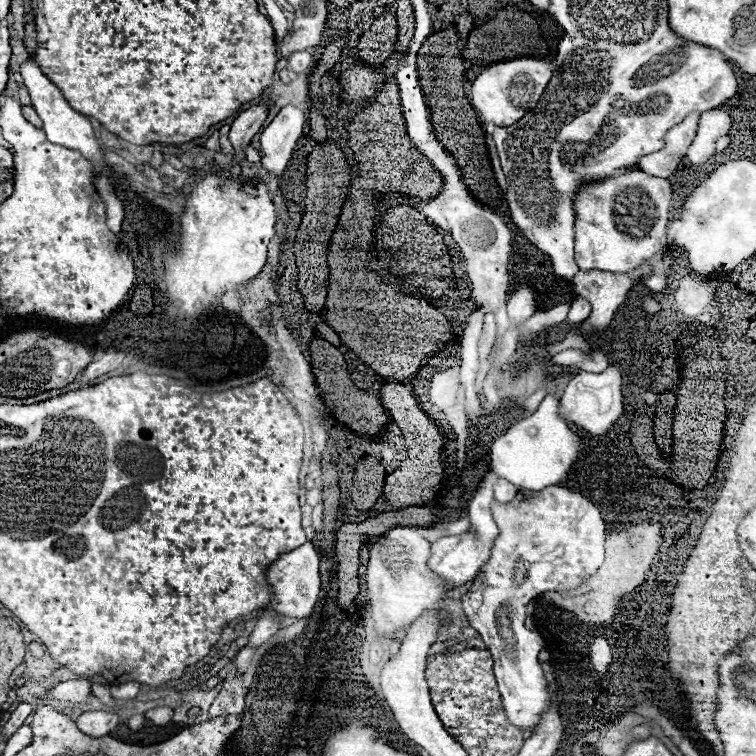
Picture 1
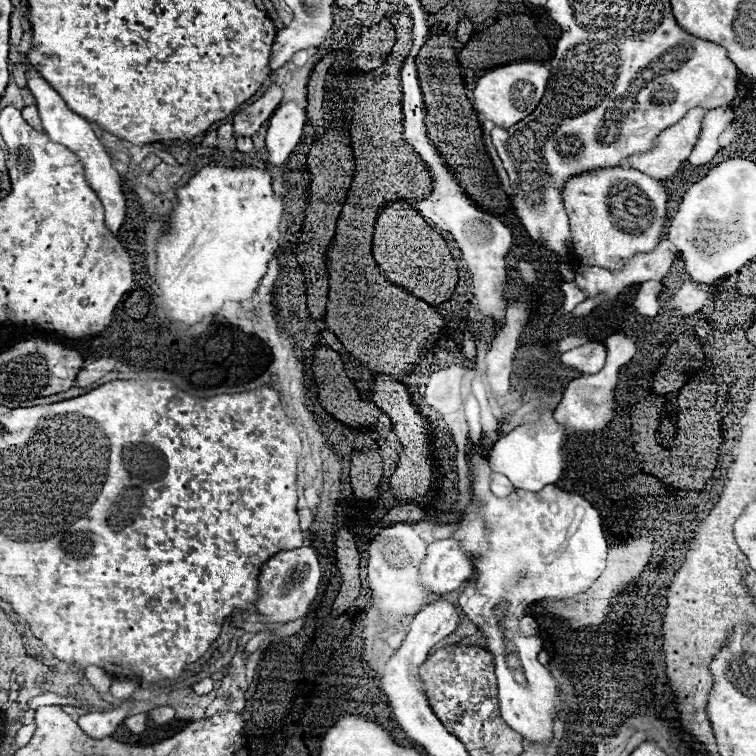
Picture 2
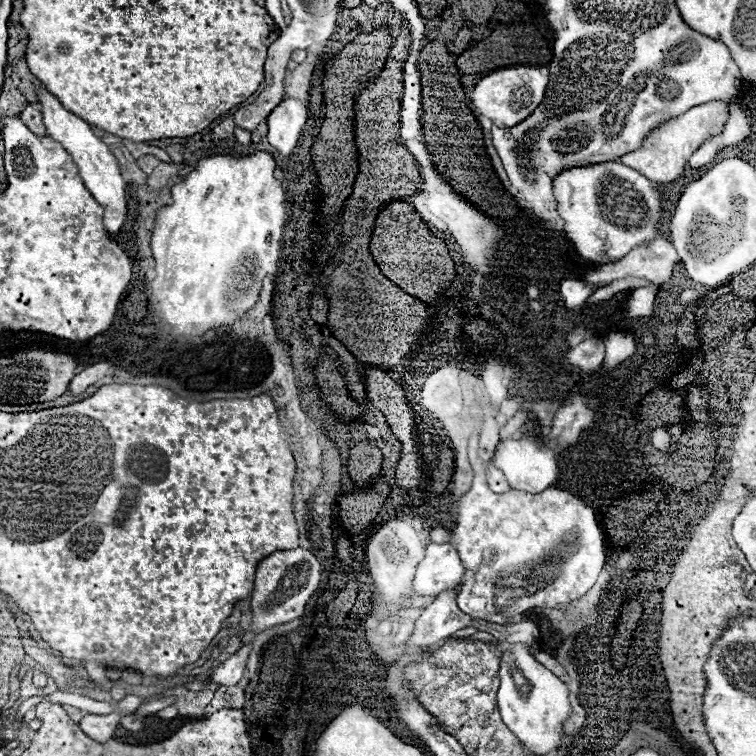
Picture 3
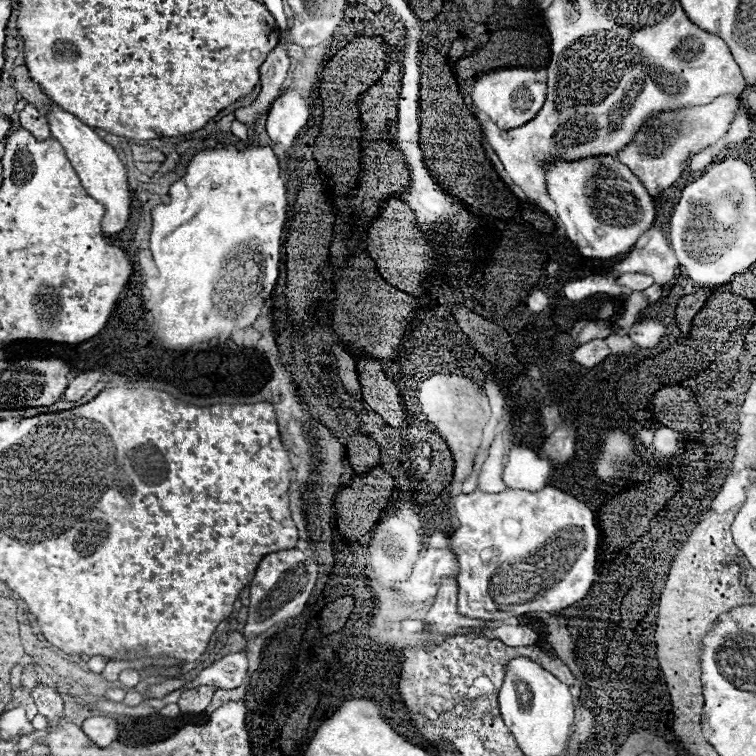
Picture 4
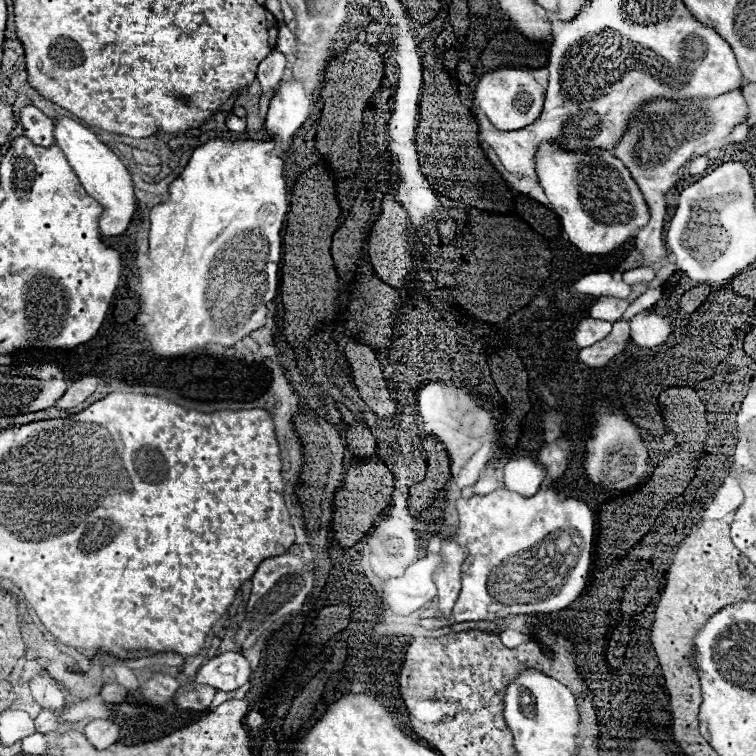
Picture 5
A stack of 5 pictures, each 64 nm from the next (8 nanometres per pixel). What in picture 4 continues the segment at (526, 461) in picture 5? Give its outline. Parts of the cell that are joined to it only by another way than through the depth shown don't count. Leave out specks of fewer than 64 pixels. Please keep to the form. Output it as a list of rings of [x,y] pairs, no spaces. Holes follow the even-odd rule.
[[[514,444],[506,456],[504,464],[504,482],[514,490],[538,492],[548,486],[554,474],[550,458],[538,454],[528,446]]]

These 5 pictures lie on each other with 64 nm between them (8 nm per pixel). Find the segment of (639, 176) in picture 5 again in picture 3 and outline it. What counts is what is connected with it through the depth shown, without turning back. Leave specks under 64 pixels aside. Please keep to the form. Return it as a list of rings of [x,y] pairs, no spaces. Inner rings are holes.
[[[708,102],[708,104],[702,104],[702,106],[694,106],[686,114],[664,122],[658,130],[654,130],[654,134],[650,134],[644,140],[640,150],[624,154],[620,158],[620,162],[638,170],[646,178],[650,178],[654,184],[672,182],[682,174],[682,170],[684,170],[688,158],[692,156],[692,152],[698,150],[700,144],[706,138],[710,138],[710,134],[720,132],[726,120],[728,120],[728,104],[726,102]],[[656,236],[650,244],[634,248],[626,258],[584,272],[582,282],[590,286],[608,286],[622,278],[644,278],[654,284],[664,284],[670,280],[676,262],[678,254],[672,242],[664,236]]]

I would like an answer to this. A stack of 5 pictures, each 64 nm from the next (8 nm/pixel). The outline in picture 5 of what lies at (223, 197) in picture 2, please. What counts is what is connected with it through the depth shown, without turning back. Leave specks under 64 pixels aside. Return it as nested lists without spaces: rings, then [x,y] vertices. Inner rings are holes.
[[[210,140],[202,146],[198,146],[188,160],[182,176],[170,184],[170,200],[164,204],[158,204],[150,210],[150,260],[154,262],[152,272],[144,272],[140,276],[142,286],[142,312],[150,314],[152,320],[146,326],[146,340],[150,342],[150,350],[154,350],[160,356],[176,356],[176,354],[188,354],[198,348],[204,348],[208,344],[218,344],[222,348],[234,346],[238,340],[242,340],[252,330],[260,328],[266,320],[266,304],[274,298],[276,286],[278,286],[278,270],[280,270],[280,246],[282,246],[282,224],[288,214],[288,190],[286,180],[282,176],[284,164],[282,158],[278,158],[274,152],[274,140],[262,142],[262,140]]]

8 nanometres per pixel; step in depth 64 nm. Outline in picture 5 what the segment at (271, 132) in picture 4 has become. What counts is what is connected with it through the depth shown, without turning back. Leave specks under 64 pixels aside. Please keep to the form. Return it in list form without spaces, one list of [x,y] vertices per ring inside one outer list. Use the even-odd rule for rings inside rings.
[[[288,82],[272,96],[266,116],[266,128],[274,140],[290,142],[294,132],[308,120],[310,100],[300,82]]]

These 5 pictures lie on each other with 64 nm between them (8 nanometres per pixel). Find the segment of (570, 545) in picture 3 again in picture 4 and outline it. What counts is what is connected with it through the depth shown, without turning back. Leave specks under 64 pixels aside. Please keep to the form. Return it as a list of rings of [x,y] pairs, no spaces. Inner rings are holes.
[[[546,486],[540,492],[504,490],[498,494],[476,488],[472,494],[454,498],[460,518],[458,530],[452,534],[452,548],[458,554],[458,610],[468,618],[504,620],[518,612],[564,610],[586,596],[598,578],[598,544],[600,532],[592,510],[574,496]]]

